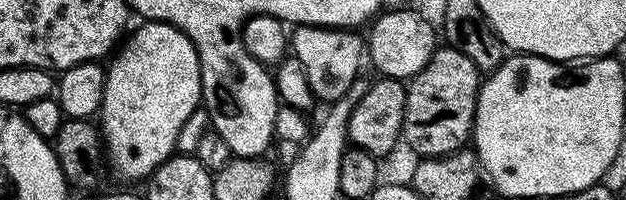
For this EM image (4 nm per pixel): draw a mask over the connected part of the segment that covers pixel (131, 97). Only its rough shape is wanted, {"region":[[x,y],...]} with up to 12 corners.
{"region":[[146,20],[109,63],[100,137],[145,180],[199,109],[198,53]]}

